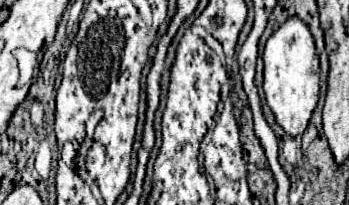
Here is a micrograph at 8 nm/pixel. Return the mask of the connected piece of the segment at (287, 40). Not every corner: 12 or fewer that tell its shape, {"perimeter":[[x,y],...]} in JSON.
{"perimeter":[[288,18],[264,48],[264,96],[290,136],[318,104],[308,24]]}

